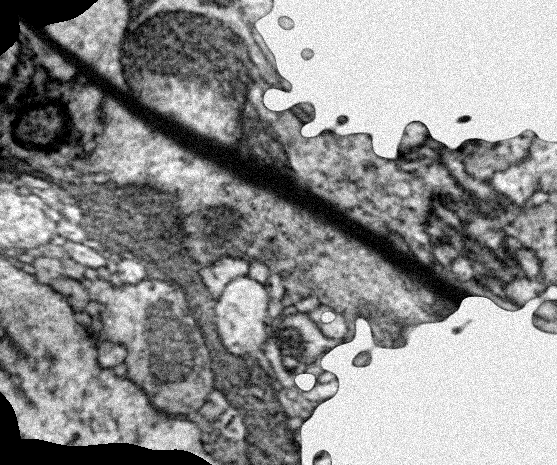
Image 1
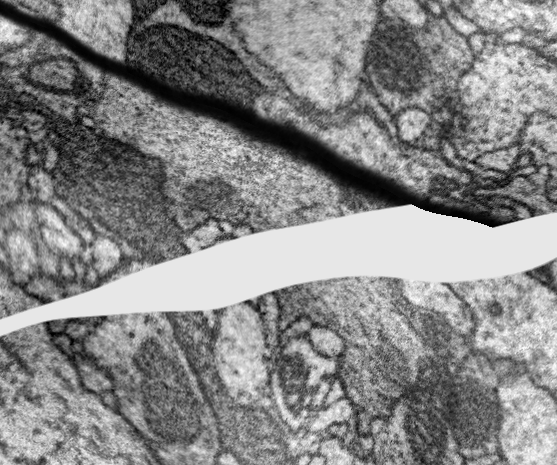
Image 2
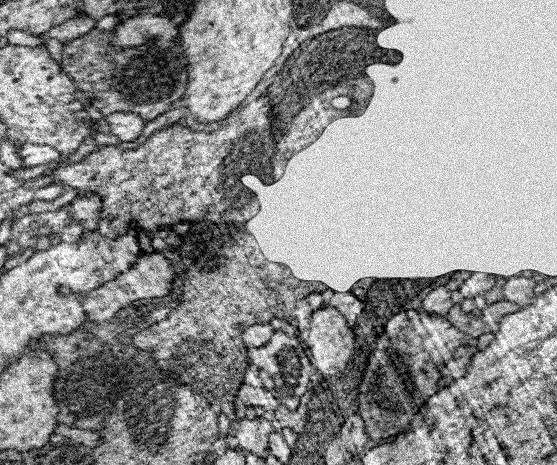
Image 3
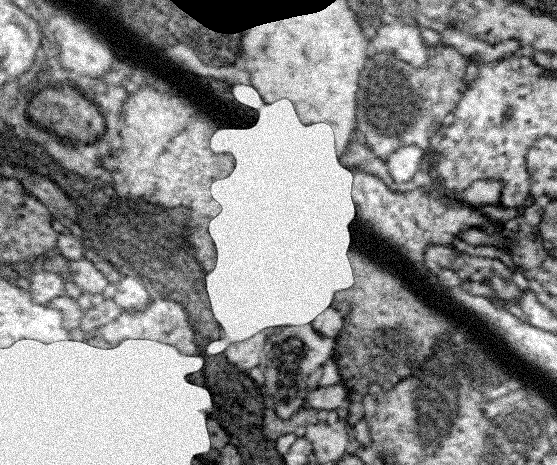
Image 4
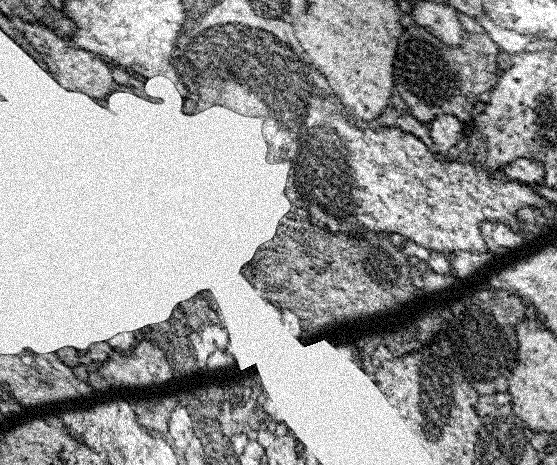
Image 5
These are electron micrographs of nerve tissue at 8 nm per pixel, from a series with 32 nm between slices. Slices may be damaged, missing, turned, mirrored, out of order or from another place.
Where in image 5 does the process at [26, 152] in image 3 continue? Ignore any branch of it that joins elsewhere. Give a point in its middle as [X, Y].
[524, 171]

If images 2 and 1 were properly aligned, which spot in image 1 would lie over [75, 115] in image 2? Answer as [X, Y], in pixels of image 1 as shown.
[78, 176]

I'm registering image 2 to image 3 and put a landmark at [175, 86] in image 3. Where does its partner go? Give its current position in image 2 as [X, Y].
[378, 70]

